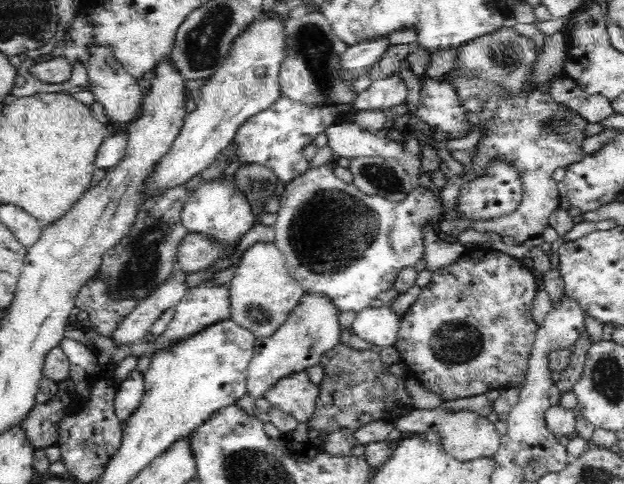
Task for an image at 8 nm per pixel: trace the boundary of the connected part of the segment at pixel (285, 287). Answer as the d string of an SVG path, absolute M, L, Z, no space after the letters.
M256 243L241 256L232 280L230 292L230 318L249 329L256 337L271 336L287 319L293 307L305 294L299 283L289 274L285 257L273 243Z

